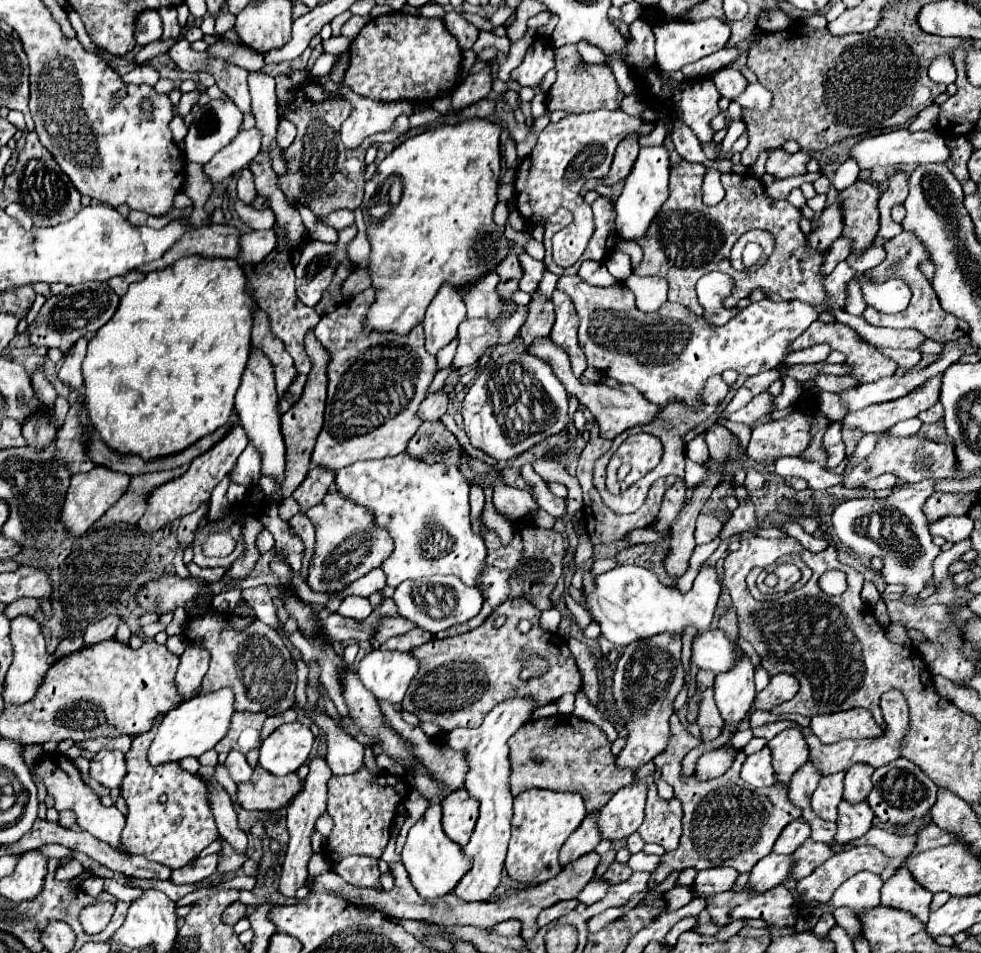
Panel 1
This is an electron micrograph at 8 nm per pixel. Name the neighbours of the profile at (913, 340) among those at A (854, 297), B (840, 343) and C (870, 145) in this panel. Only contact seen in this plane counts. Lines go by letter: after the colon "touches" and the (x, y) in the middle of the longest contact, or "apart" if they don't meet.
A: touches (851, 314)
B: touches (856, 332)
C: apart

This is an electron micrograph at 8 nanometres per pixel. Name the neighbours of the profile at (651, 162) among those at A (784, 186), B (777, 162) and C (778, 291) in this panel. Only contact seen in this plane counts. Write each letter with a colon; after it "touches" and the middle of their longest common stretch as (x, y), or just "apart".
A: apart
B: apart
C: touches (660, 207)

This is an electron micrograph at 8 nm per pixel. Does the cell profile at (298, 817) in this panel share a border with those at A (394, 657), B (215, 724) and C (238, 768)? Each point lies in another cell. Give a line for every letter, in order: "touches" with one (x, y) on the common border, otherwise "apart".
A: apart
B: apart
C: apart

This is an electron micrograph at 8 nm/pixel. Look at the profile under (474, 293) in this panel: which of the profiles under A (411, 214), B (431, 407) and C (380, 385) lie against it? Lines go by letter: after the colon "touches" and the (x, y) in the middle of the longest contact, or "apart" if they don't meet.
A: touches (477, 278)
B: apart
C: apart

